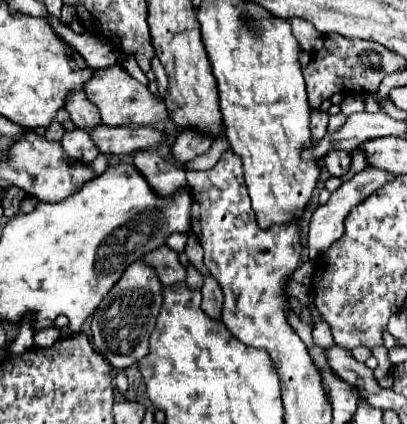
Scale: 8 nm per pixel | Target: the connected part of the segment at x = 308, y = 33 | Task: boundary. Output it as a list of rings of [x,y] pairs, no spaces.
[[[295,18],[295,20],[291,20],[291,30],[293,30],[293,36],[297,38],[297,42],[303,50],[309,50],[309,52],[321,50],[323,36],[309,22]]]

